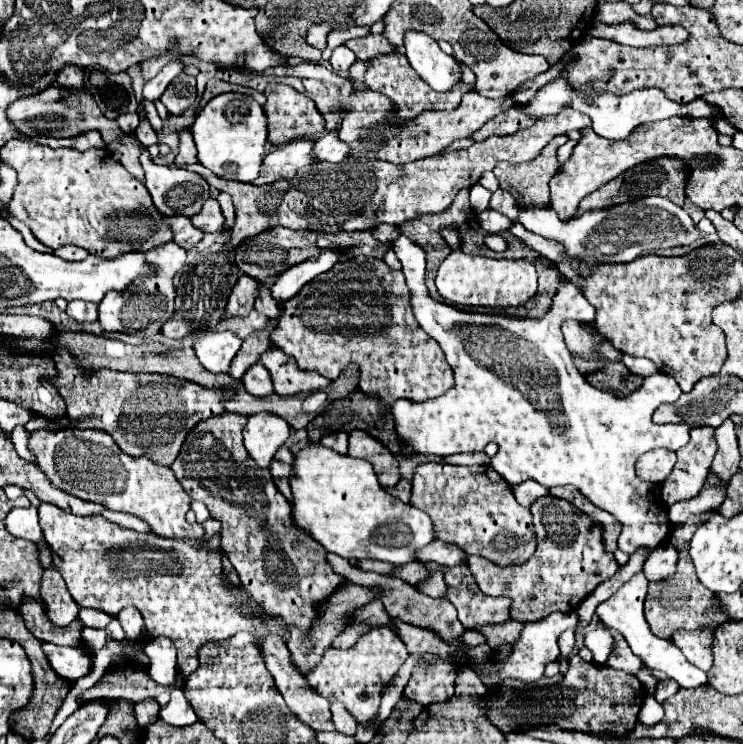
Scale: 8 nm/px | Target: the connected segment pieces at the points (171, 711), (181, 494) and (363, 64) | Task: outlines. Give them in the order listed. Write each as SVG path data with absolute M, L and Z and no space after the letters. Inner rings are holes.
M175 689L171 691L171 701L167 707L163 707L159 711L159 717L169 723L169 725L177 725L177 727L185 727L191 725L195 721L199 721L199 717L195 717L195 711L191 709L189 701L183 695L183 689Z
M43 429L31 433L29 441L31 451L37 457L37 465L43 469L43 473L51 479L53 485L59 489L91 501L99 503L111 511L121 511L139 517L145 521L153 533L161 537L203 537L203 527L201 525L189 525L185 521L185 513L191 509L191 497L185 493L185 489L179 485L175 475L171 473L169 467L155 465L153 461L147 461L147 457L129 457L125 455L113 441L109 433L97 431L97 429L61 429L59 433L43 433Z
M357 59L351 69L349 69L349 79L353 81L353 89L355 91L365 91L365 83L363 83L363 77L365 77L365 71L371 67L371 59Z

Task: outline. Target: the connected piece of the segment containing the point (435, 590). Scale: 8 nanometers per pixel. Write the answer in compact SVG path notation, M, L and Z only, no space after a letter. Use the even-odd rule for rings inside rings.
M441 571L433 573L425 583L421 583L417 587L417 591L425 593L425 595L429 595L433 599L445 599L445 591L447 589L445 589L445 581L443 581L443 573Z

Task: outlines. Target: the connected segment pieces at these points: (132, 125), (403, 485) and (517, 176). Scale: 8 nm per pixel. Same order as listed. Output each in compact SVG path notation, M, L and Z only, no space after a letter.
M136 112L123 113L123 115L119 115L119 117L116 119L116 122L123 132L131 133L139 125L140 118Z
M401 479L395 487L387 489L387 493L391 493L391 495L397 497L397 499L401 499L403 503L409 503L409 497L411 497L411 485L409 485L405 479Z
M567 135L555 137L543 153L529 163L509 165L505 161L497 163L493 169L499 179L499 187L511 193L517 205L547 205L549 203L549 179L559 171L557 149L567 143Z

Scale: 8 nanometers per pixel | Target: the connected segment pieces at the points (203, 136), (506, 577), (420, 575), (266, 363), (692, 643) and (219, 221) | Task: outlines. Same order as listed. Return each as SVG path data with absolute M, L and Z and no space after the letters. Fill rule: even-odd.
M223 93L213 97L195 117L191 133L197 145L197 159L223 179L251 183L259 177L261 161L265 157L267 123L261 105L243 93Z
M541 497L531 505L533 525L537 533L537 551L531 561L503 569L483 561L483 557L467 557L467 565L479 585L487 595L511 597L511 619L519 623L541 621L543 617L561 611L569 613L591 593L597 585L607 581L617 573L617 563L613 553L605 551L601 541L601 529L585 513L579 513L569 501L559 501L557 497Z
M411 561L411 563L405 563L405 565L399 565L399 567L395 567L393 569L393 577L397 577L397 579L401 579L401 581L405 581L407 585L419 585L421 583L421 579L425 579L427 575L431 575L433 571L429 571L425 565L421 565L421 563L417 563L417 561Z
M267 349L259 363L271 373L275 393L281 397L297 395L297 393L311 393L325 389L329 381L325 377L319 377L317 373L303 373L301 369L295 369L295 361L287 357L281 349Z
M679 629L673 637L673 643L683 651L685 659L703 671L711 669L711 641L711 629L699 629L699 633Z
M207 199L203 203L203 209L191 217L191 223L193 227L201 229L203 233L215 233L223 227L225 219L223 219L223 213L219 209L219 203L215 199Z

